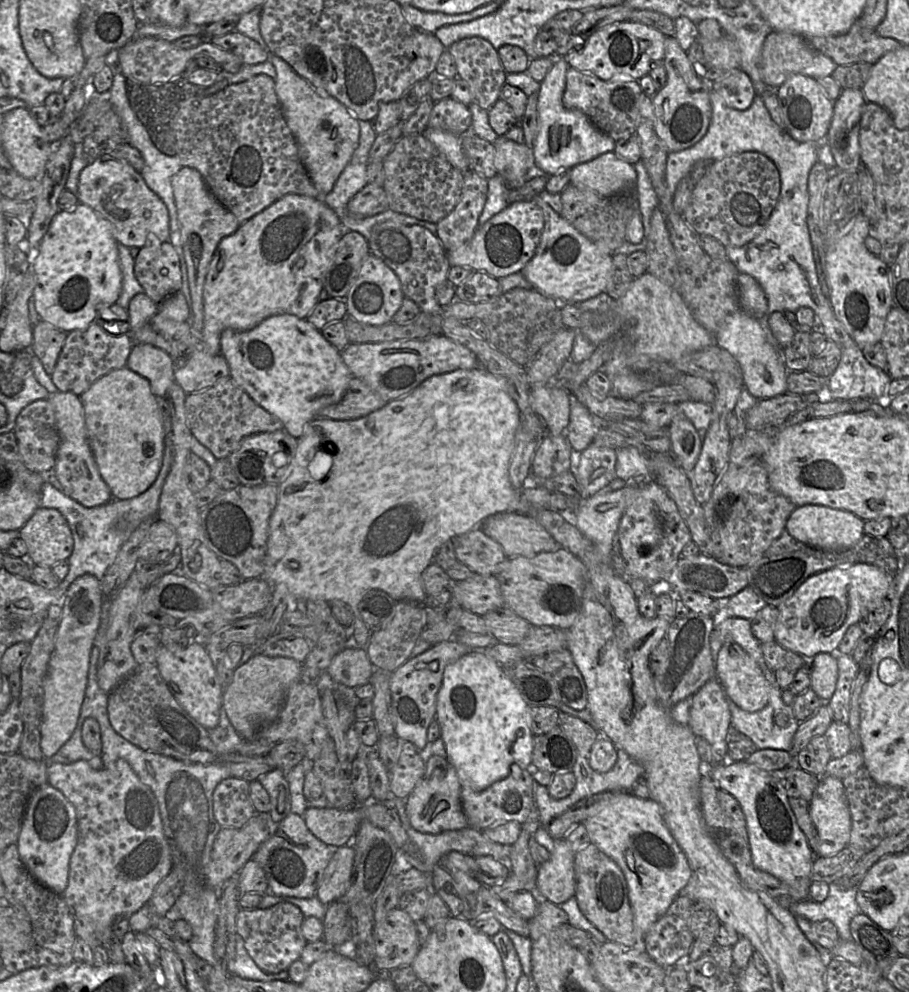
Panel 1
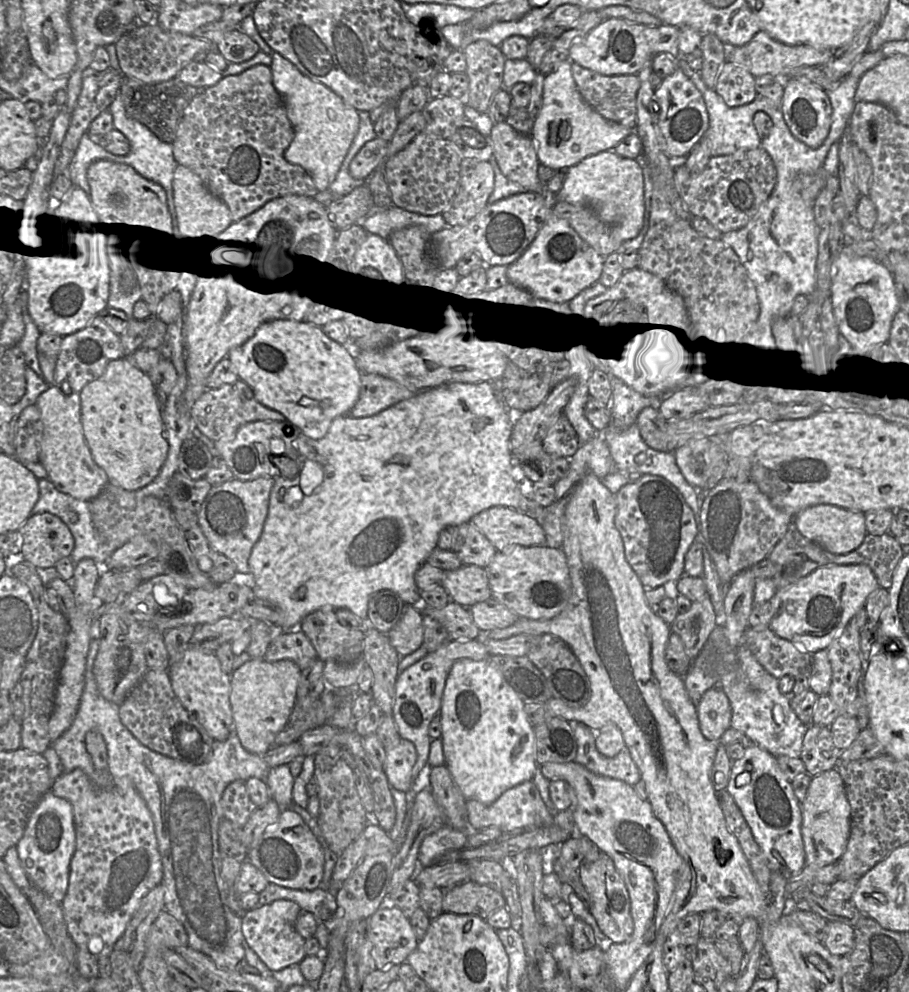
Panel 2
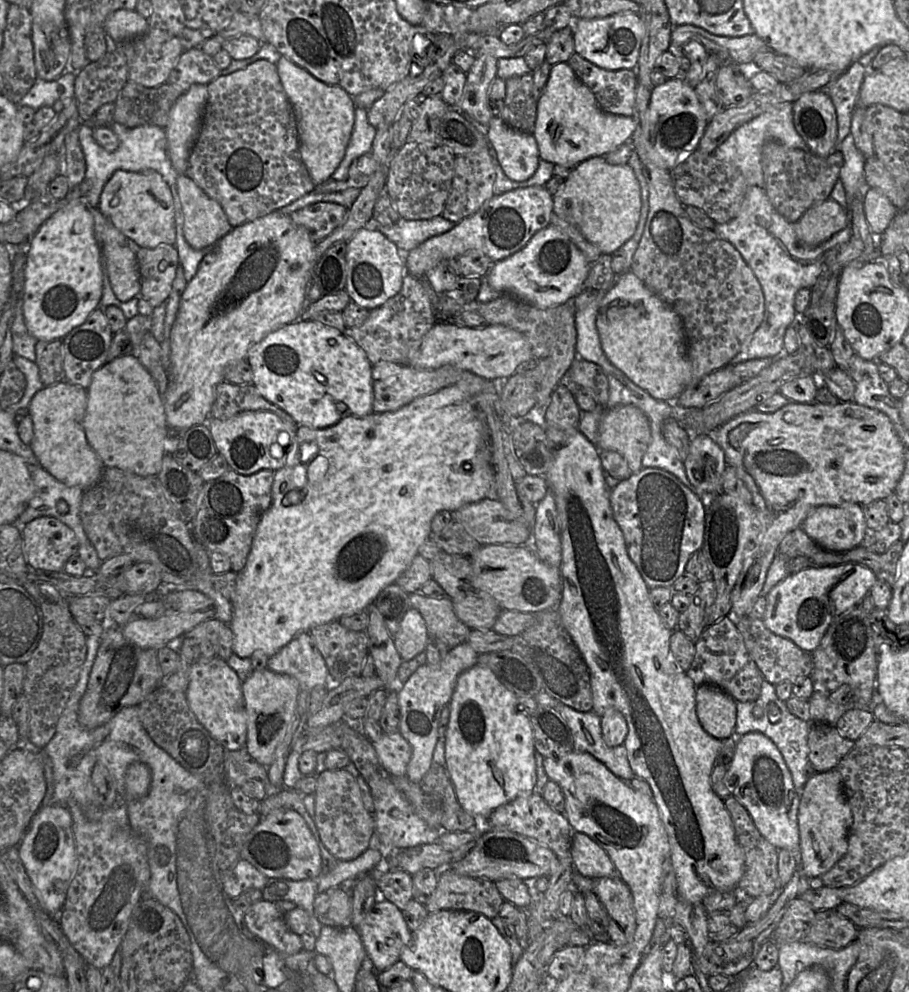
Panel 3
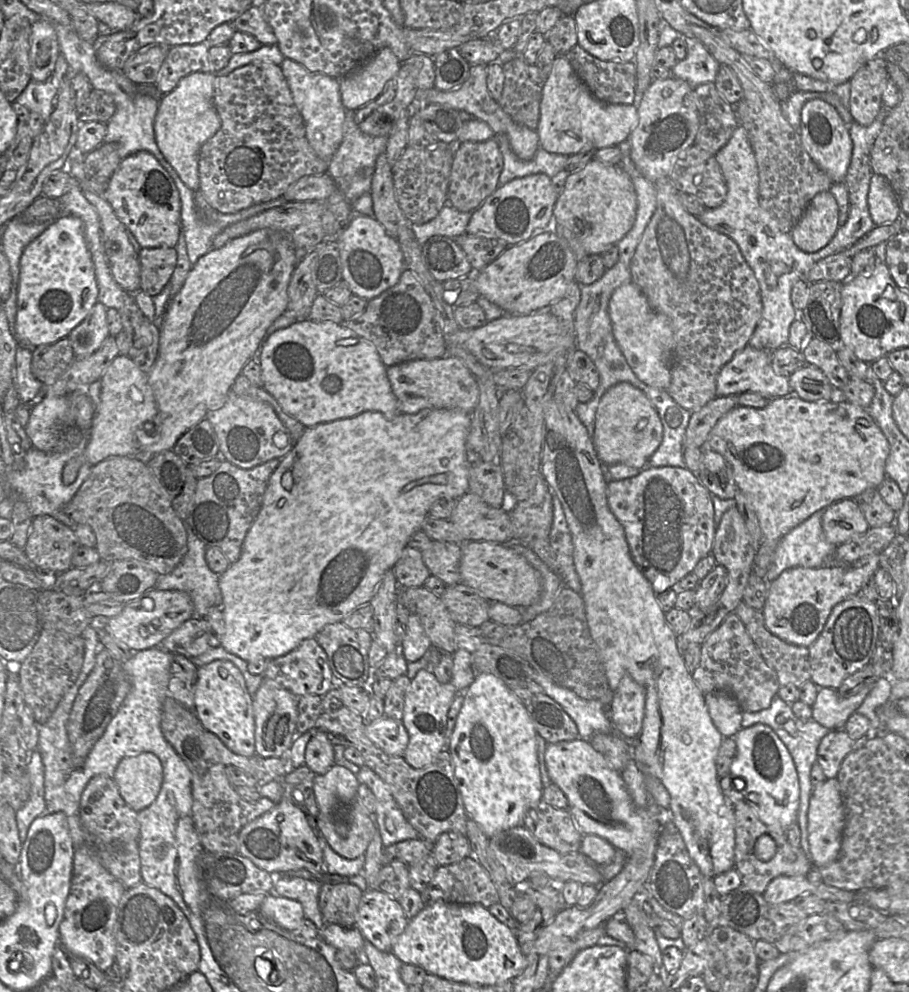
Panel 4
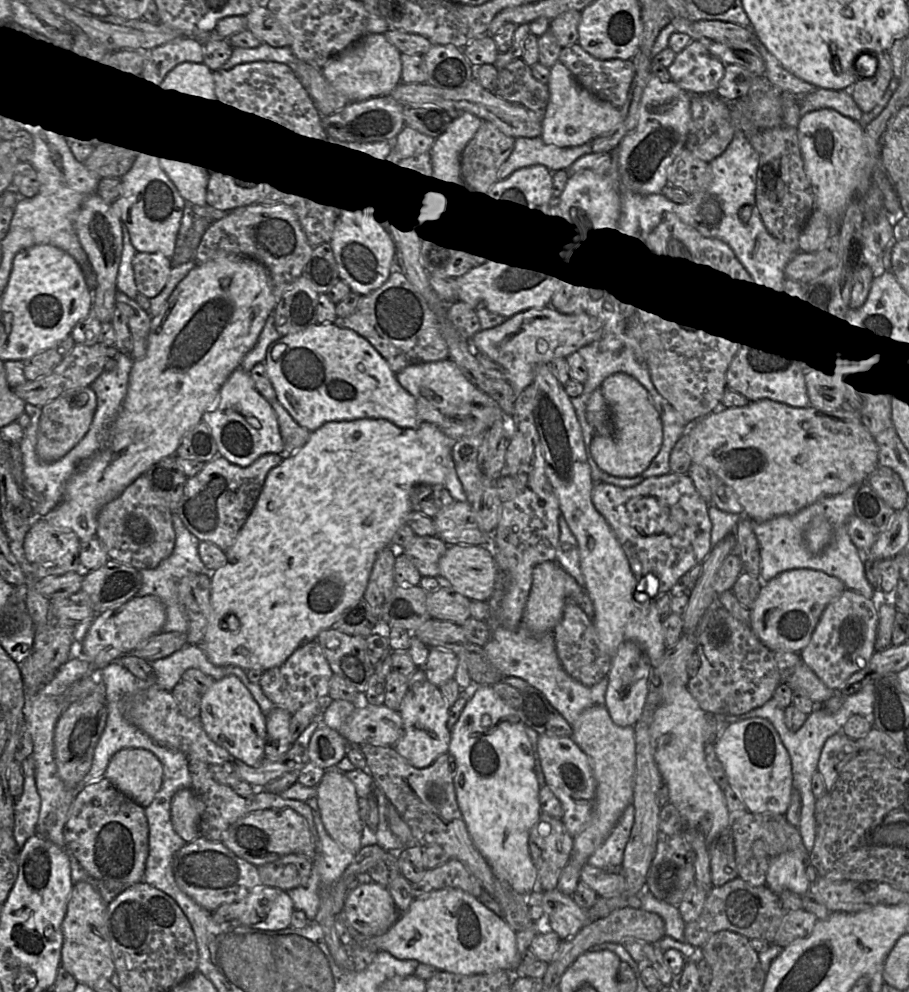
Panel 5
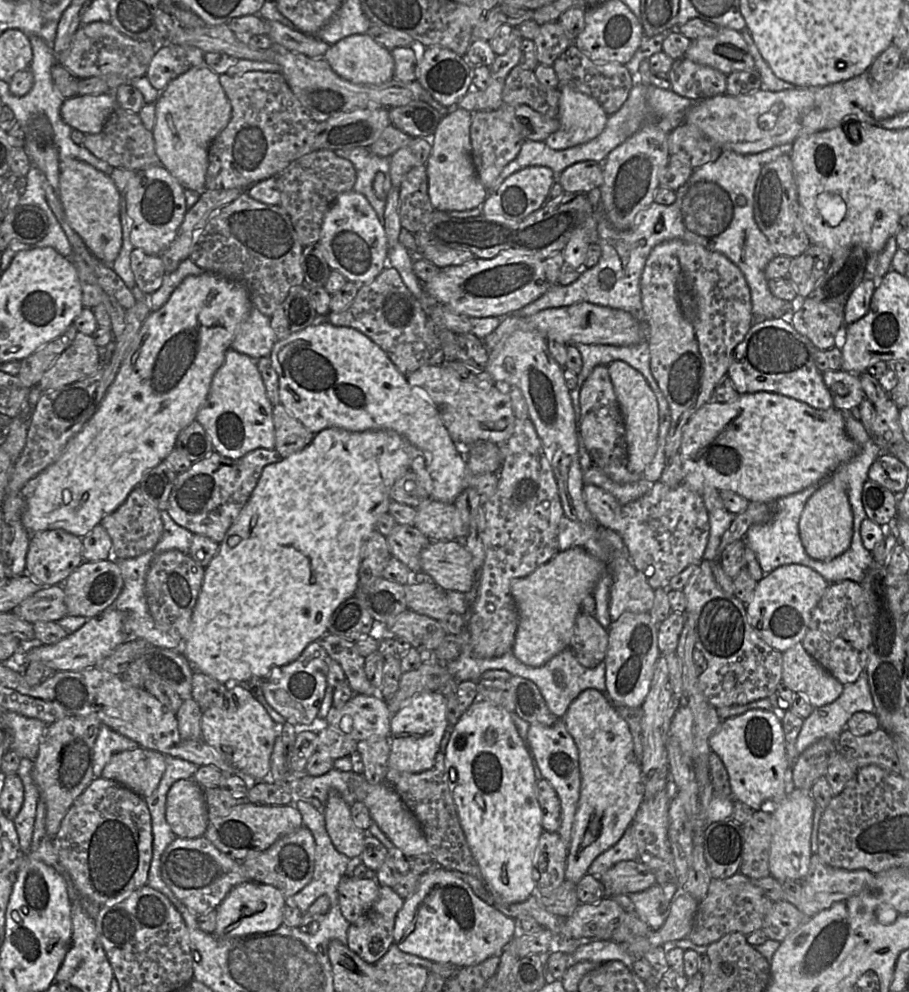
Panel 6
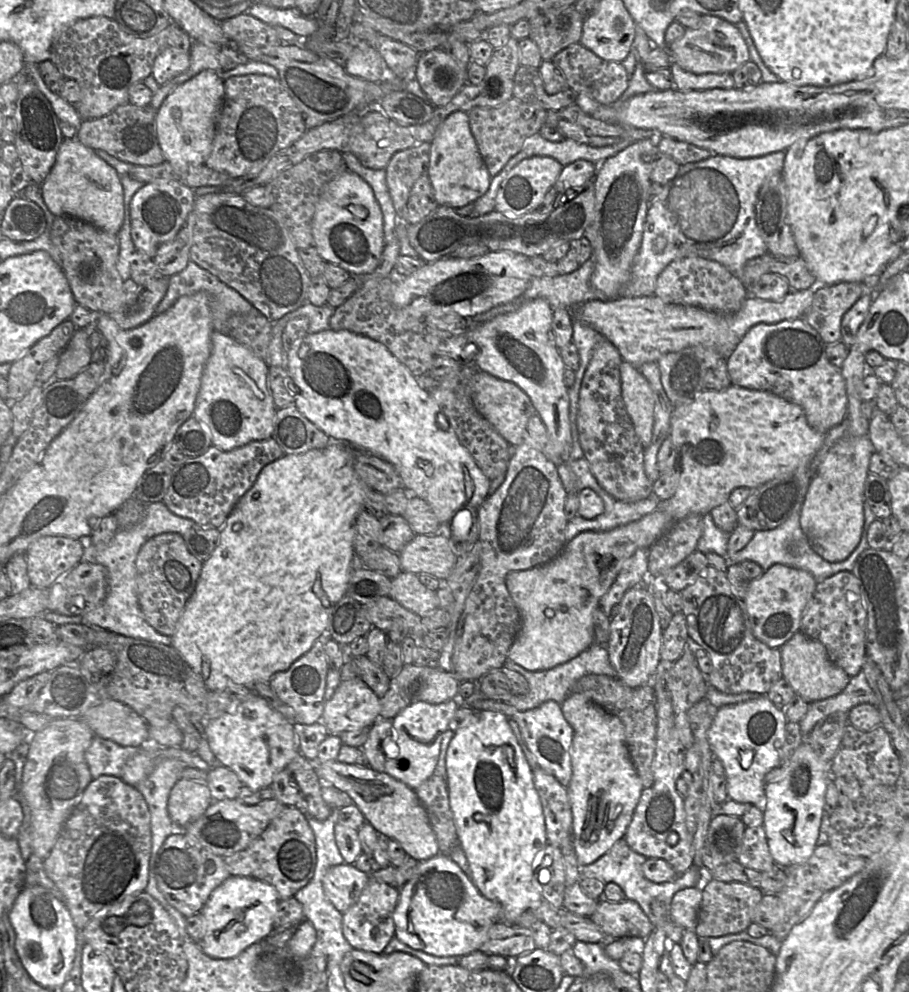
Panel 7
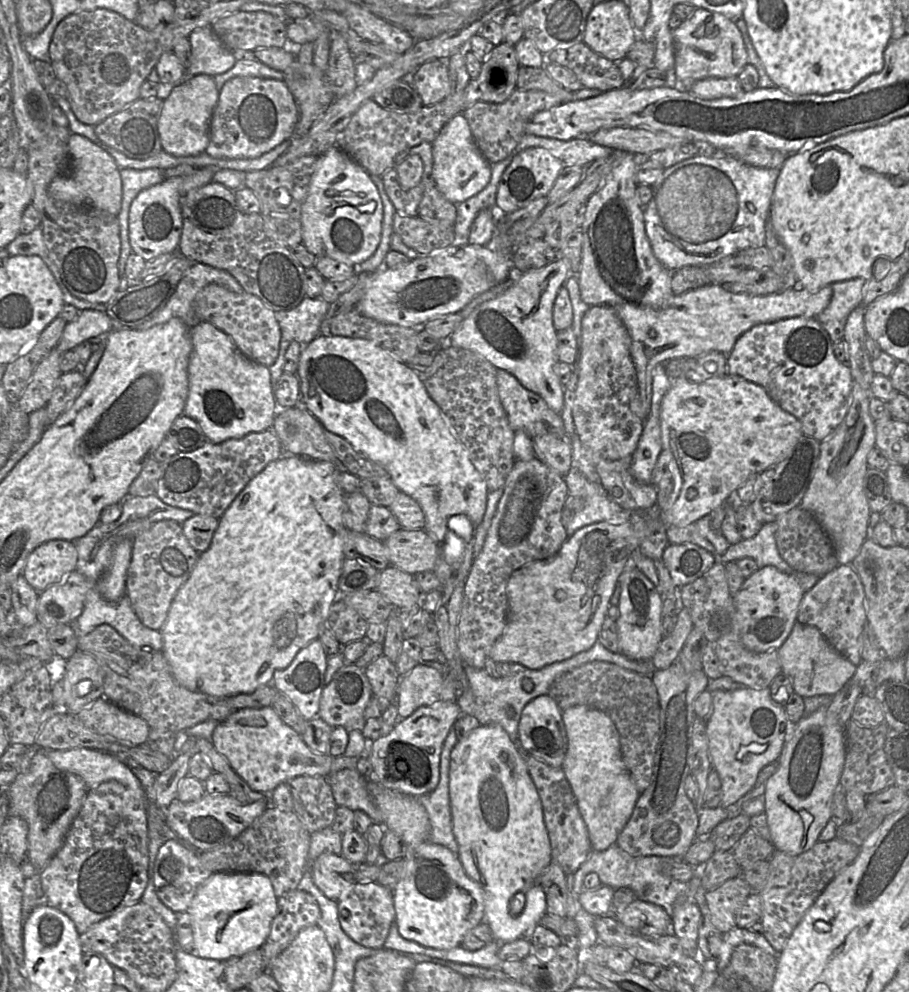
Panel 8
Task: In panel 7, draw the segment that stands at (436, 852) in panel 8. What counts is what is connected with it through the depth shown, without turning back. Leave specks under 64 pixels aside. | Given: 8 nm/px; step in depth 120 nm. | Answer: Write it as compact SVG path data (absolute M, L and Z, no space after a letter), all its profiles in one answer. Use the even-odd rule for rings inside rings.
M441 853L420 861L411 879L399 889L393 919L399 941L437 957L463 957L478 951L490 927L503 922L499 903L484 897L449 855Z

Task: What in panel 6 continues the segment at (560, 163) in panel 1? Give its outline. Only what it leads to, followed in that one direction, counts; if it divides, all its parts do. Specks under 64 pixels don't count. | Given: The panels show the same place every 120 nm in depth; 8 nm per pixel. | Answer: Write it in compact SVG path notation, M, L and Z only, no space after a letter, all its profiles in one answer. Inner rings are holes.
M569 86L559 87L561 96L557 118L560 127L545 143L552 149L563 150L586 143L605 128L608 114L594 98Z

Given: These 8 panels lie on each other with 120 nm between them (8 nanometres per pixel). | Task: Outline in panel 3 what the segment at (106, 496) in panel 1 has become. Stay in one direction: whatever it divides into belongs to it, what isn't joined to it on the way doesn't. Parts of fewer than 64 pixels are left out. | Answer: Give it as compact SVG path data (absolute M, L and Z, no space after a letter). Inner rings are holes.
M62 380L39 390L28 406L34 430L30 448L39 465L65 485L83 490L95 485L105 468L86 438L83 421L87 397L87 389Z

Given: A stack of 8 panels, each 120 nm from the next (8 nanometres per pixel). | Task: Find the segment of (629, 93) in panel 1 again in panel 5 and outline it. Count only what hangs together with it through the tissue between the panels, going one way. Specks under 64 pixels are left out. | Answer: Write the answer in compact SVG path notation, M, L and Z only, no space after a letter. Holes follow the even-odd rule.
M577 42L563 48L559 54L558 61L570 71L577 84L595 100L617 109L621 109L624 106L634 77L632 61L618 59L597 60L586 53Z

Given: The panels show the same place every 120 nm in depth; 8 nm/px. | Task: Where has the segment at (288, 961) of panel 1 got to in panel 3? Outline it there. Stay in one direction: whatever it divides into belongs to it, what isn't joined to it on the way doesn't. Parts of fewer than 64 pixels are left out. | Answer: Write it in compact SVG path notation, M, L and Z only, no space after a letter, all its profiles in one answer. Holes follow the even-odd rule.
M274 902L254 904L244 913L244 921L251 933L282 954L293 955L303 949L301 937L289 929L285 913Z

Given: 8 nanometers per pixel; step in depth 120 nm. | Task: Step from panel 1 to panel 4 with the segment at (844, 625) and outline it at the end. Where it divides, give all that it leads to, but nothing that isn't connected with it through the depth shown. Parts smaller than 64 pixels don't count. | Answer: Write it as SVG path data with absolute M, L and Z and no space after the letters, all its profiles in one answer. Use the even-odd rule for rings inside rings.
M880 553L867 555L849 565L834 567L794 567L783 571L767 585L767 598L762 609L768 630L780 639L809 648L822 632L838 603L857 595L879 567Z

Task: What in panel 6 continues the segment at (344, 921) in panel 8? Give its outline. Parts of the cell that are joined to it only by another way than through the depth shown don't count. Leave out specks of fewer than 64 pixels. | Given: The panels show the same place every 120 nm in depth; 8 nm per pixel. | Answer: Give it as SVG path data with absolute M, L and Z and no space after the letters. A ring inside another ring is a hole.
M387 886L379 887L373 906L347 931L347 946L369 964L379 961L393 944L396 915L404 900Z

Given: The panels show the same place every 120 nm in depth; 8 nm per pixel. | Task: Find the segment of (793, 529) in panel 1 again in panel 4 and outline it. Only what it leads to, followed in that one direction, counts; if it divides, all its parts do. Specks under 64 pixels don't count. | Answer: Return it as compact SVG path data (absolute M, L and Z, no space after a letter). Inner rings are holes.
M854 499L840 500L823 510L823 532L827 541L834 545L857 539L870 528Z

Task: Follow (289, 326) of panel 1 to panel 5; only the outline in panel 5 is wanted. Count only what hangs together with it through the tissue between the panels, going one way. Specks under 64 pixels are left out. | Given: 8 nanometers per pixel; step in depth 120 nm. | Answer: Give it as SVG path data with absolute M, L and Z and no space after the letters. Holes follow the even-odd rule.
M333 322L315 323L304 330L283 335L268 346L264 364L267 375L275 389L278 402L282 404L299 425L307 428L311 432L322 426L324 423L333 420L383 418L403 428L417 427L422 422L417 412L415 398L398 382L396 373L390 368L386 359L366 338L350 328L338 326Z

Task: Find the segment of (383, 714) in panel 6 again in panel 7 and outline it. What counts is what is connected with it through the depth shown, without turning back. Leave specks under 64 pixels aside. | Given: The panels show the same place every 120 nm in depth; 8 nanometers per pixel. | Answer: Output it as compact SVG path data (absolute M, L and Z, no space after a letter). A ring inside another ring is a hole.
M359 677L341 681L332 698L325 702L322 723L332 735L370 728L380 717L380 698Z

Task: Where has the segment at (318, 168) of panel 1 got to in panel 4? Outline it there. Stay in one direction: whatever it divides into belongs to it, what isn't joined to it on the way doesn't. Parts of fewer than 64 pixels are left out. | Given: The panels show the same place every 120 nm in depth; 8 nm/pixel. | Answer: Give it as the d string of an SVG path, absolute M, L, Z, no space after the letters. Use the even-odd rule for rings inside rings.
M285 58L281 69L306 129L306 137L316 154L330 162L343 139L343 125L347 110L342 104L339 79L309 71L300 63Z

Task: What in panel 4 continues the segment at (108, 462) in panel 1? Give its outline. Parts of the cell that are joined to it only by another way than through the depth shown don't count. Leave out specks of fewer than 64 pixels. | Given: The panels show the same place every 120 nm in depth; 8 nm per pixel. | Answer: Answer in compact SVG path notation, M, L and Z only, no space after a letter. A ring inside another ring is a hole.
M118 355L104 371L100 382L100 400L95 407L86 447L82 454L66 462L62 472L62 482L65 485L75 481L81 466L85 463L95 466L112 456L135 458L140 452L136 431L139 428L143 430L143 423L147 420L156 422L158 426L161 423L161 415L149 377L131 358Z

